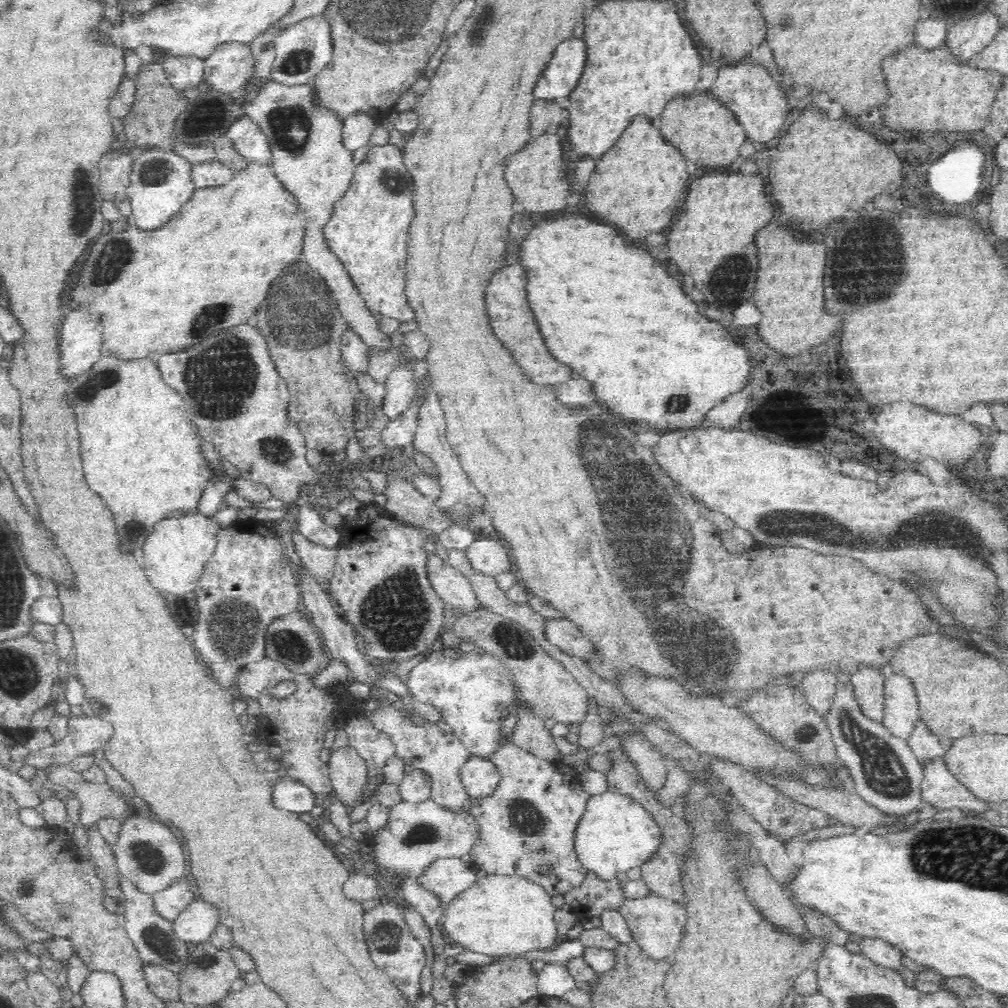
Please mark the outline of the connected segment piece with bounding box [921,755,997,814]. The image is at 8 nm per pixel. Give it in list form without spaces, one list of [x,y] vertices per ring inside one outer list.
[[[940,755],[923,764],[923,781],[921,784],[923,804],[935,806],[938,810],[953,809],[958,807],[965,813],[982,814],[992,810],[997,804],[978,800],[948,769],[944,756]]]

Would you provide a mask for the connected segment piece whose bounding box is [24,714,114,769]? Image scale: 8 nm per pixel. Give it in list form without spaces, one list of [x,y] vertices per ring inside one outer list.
[[[100,716],[72,717],[68,724],[68,734],[62,739],[39,750],[32,750],[24,759],[32,768],[48,767],[54,764],[69,764],[74,758],[92,755],[110,742],[114,736],[114,726]]]

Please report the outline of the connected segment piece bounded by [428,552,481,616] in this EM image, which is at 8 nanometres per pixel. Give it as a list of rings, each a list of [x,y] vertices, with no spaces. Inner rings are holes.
[[[435,553],[428,554],[428,575],[438,596],[450,608],[452,616],[481,608],[470,581]]]

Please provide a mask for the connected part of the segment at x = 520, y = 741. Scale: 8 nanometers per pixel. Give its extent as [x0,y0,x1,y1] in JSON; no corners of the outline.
[510,701,565,762]

